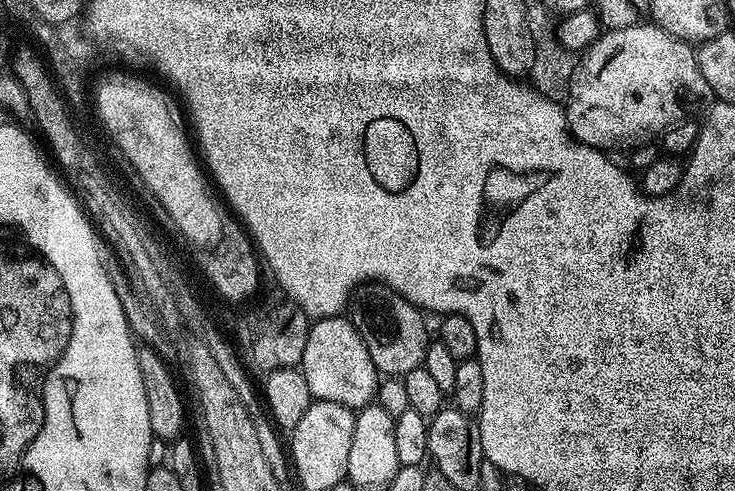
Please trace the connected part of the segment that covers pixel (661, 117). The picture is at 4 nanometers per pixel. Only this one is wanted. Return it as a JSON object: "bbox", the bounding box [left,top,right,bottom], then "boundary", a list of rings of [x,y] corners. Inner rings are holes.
{"bbox":[566,22,713,150],"boundary":[[[645,22],[626,30],[605,31],[576,61],[566,101],[568,130],[580,143],[601,150],[631,150],[648,139],[659,137],[679,120],[696,118],[713,103],[710,82],[698,70],[696,48],[689,41],[674,38],[657,24]]]}

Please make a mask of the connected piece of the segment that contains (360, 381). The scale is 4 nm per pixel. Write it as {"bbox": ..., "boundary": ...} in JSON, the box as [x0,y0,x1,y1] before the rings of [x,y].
{"bbox":[299,315,378,410],"boundary":[[[347,315],[322,316],[309,327],[306,350],[302,350],[299,369],[304,373],[306,386],[310,386],[313,400],[338,402],[353,410],[365,408],[376,400],[378,373],[362,342],[360,332]]]}

